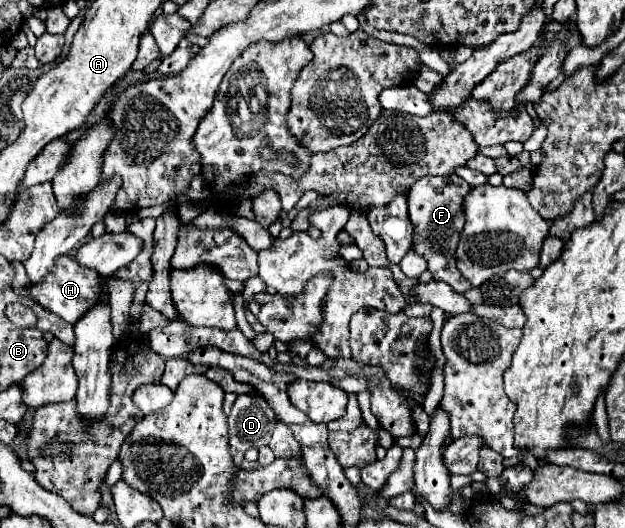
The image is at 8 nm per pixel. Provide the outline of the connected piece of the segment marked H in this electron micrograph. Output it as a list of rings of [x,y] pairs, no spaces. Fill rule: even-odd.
[[[62,255],[56,259],[52,271],[40,283],[28,285],[28,291],[30,291],[30,297],[36,303],[40,303],[44,309],[50,309],[52,313],[56,313],[58,317],[62,317],[68,323],[76,323],[76,319],[80,319],[80,315],[84,315],[84,311],[88,311],[92,307],[92,303],[98,301],[102,285],[104,285],[104,279],[100,279],[100,275],[96,275],[96,271],[82,267],[76,259],[72,259],[68,255]]]

